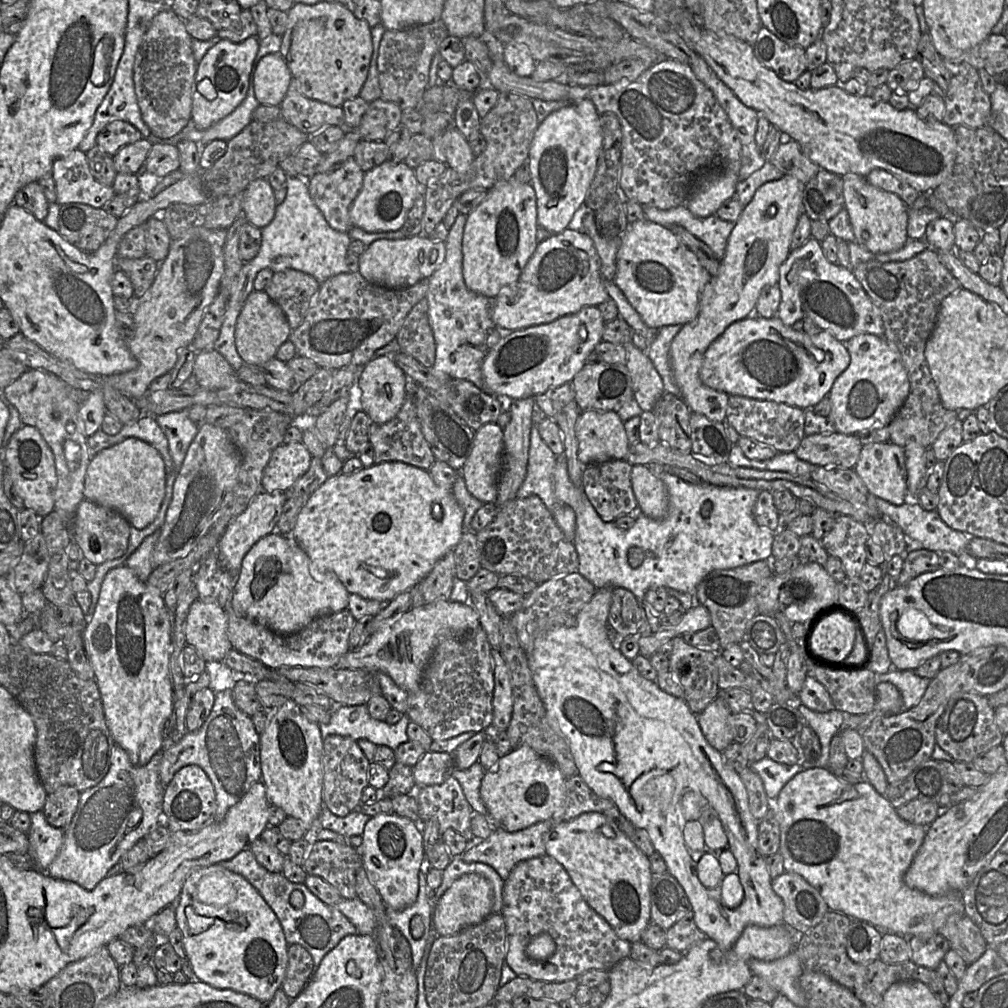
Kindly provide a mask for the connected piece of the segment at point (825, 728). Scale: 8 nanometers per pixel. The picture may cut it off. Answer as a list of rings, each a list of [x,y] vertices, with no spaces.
[[[801,703],[798,704],[798,710],[804,718],[804,724],[807,724],[813,729],[821,743],[821,754],[819,758],[814,763],[806,763],[804,767],[827,768],[830,742],[832,737],[841,730],[843,712],[837,709],[832,709],[828,712],[817,712]]]

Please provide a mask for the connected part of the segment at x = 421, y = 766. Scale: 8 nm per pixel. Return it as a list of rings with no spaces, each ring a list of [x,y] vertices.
[[[426,751],[413,766],[416,787],[442,784],[456,769],[454,753]]]

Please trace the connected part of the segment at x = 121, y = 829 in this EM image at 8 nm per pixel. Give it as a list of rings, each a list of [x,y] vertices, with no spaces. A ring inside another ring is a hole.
[[[115,744],[107,774],[98,785],[80,793],[77,810],[65,829],[49,825],[42,811],[30,814],[27,853],[35,863],[34,869],[55,879],[74,882],[86,890],[94,889],[109,869],[157,825],[163,812],[165,789],[159,777],[162,752],[154,754],[146,765],[136,767],[127,752]]]

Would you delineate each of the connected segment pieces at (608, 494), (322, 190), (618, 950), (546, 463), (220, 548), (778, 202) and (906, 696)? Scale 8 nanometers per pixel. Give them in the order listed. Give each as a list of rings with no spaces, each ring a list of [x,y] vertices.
[[[609,460],[586,465],[582,489],[604,522],[638,511],[630,479],[632,465],[625,460]]]
[[[352,157],[338,169],[315,173],[307,180],[313,202],[334,230],[348,233],[353,227],[349,211],[363,186],[363,176]]]
[[[546,854],[543,856],[522,860],[513,867],[507,879],[503,882],[501,914],[505,922],[507,936],[507,955],[505,957],[505,963],[508,964],[508,966],[519,977],[528,977],[533,980],[545,982],[563,982],[576,979],[577,976],[589,970],[602,970],[608,972],[619,961],[629,957],[630,942],[623,940],[616,935],[615,931],[608,924],[608,922],[597,914],[588,905],[585,899],[583,899],[581,893],[571,881],[570,876],[564,867],[553,857]]]
[[[543,413],[532,415],[530,429],[528,460],[525,478],[517,491],[516,498],[526,498],[531,495],[538,496],[546,508],[555,510],[559,505],[554,492],[554,469],[557,457],[541,438],[537,424],[545,417]]]
[[[276,490],[271,493],[261,491],[251,500],[245,511],[228,525],[216,548],[220,563],[225,570],[235,576],[238,575],[242,560],[251,547],[262,537],[276,531],[276,524],[286,500],[284,490]]]
[[[784,175],[756,190],[728,237],[717,274],[701,292],[696,318],[684,324],[672,340],[670,364],[674,380],[693,413],[703,414],[712,421],[725,421],[729,395],[704,385],[699,376],[705,351],[729,325],[754,313],[763,287],[777,284],[779,268],[791,252],[791,238],[803,212],[804,186],[796,177]]]
[[[889,670],[876,675],[876,684],[890,682],[897,687],[902,696],[904,711],[919,703],[930,681],[931,679],[916,675],[913,670]]]

